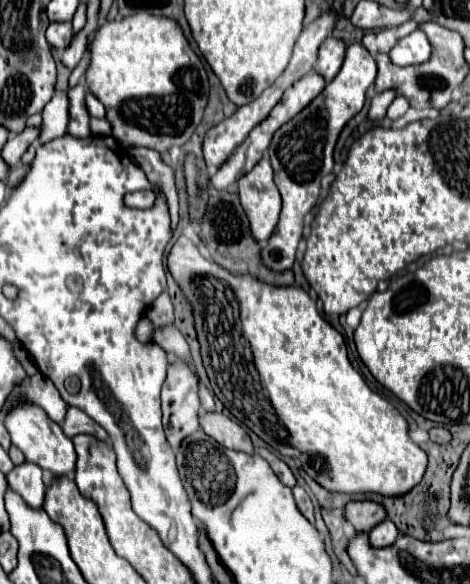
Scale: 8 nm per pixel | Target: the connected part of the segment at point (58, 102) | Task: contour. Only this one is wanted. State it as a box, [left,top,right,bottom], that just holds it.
[40,92,68,142]

